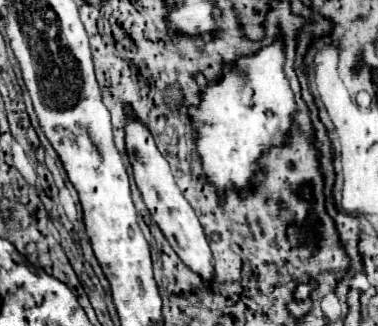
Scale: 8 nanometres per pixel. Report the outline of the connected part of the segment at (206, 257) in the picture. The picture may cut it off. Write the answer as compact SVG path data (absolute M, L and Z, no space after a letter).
M128 117L128 123L126 123L126 147L128 147L130 163L134 169L136 185L142 193L142 199L144 199L152 219L158 223L158 227L162 229L164 237L168 239L168 243L172 245L176 255L182 259L182 263L188 269L192 269L194 273L198 273L202 277L202 281L210 281L210 277L214 277L214 263L212 263L212 251L206 241L204 229L198 223L194 209L190 207L190 203L184 199L182 191L174 183L170 167L168 167L166 159L160 155L160 151L156 149L156 143L154 143L150 131L138 119L132 119L132 117Z

